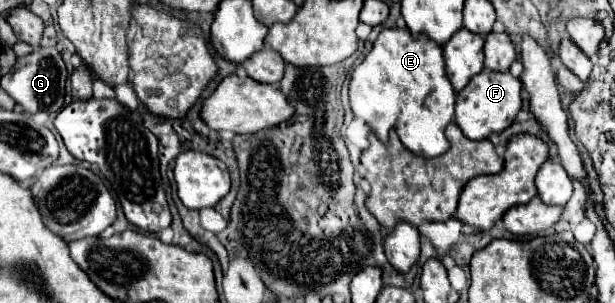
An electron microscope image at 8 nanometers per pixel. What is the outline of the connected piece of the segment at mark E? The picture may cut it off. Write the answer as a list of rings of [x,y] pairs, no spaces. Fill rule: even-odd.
[[[381,30],[371,52],[351,74],[349,106],[381,142],[387,142],[389,130],[395,130],[403,146],[417,156],[445,154],[449,148],[445,128],[453,120],[455,92],[445,74],[441,46],[425,36],[413,38],[409,30]]]

